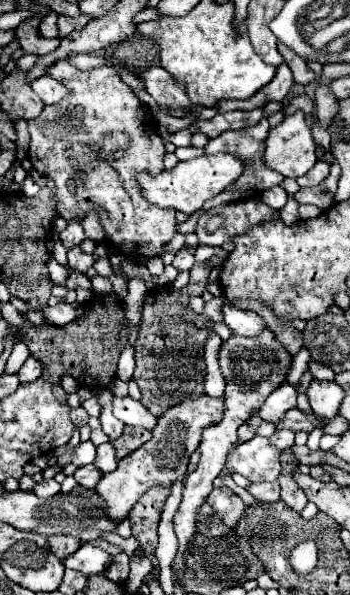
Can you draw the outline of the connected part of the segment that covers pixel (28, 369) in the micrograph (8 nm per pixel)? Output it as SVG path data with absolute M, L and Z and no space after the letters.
M30 356L30 358L24 362L24 366L20 368L18 378L20 378L20 382L26 384L26 382L34 382L34 380L38 380L40 374L42 374L42 364L40 364L34 356Z

